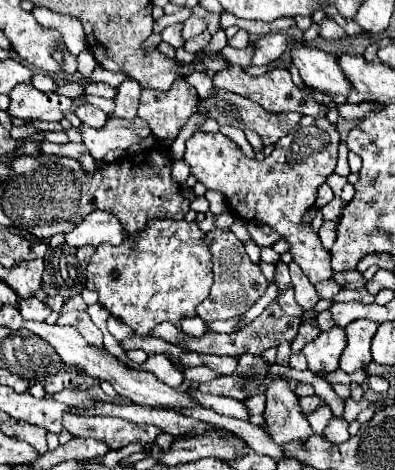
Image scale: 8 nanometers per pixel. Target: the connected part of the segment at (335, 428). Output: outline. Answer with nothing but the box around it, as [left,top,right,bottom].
[324,417,350,443]

